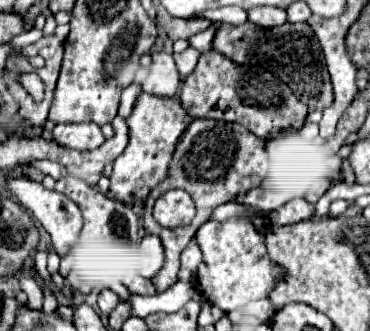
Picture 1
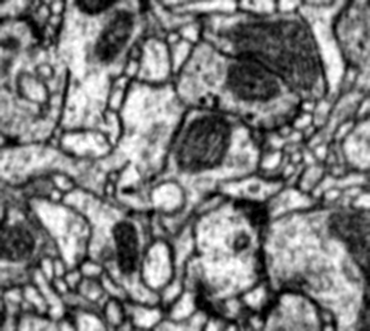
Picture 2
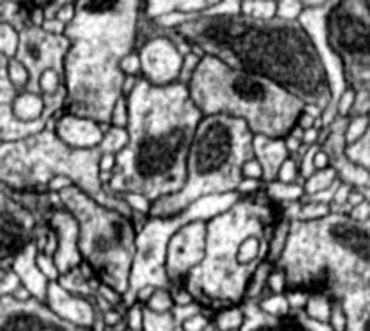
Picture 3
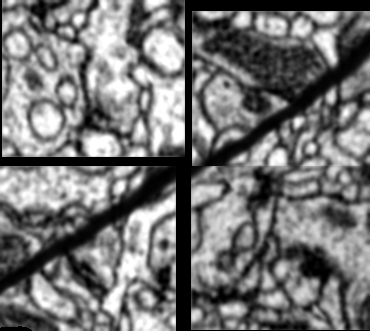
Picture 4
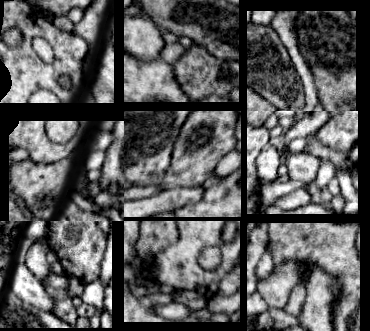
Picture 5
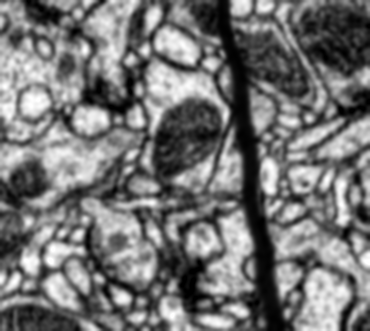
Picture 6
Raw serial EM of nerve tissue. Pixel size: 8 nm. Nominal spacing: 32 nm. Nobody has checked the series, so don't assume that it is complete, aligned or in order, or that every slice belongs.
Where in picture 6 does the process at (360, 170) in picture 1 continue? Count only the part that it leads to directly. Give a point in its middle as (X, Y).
(361, 133)

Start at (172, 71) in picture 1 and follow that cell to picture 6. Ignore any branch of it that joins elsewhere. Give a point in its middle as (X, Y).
(170, 42)

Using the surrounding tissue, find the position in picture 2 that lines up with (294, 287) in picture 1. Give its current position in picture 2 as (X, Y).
(287, 278)

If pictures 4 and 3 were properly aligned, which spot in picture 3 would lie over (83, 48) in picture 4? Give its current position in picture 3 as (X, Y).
(69, 41)

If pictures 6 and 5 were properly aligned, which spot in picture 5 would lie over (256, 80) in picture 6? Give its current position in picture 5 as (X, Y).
(256, 86)

